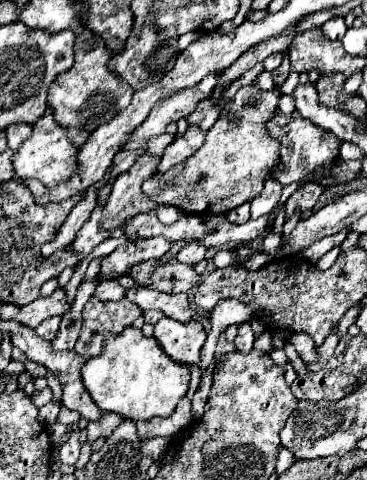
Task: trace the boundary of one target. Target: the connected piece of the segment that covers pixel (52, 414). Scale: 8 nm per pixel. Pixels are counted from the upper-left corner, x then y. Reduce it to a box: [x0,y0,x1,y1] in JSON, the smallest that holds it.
[39,401,59,423]

